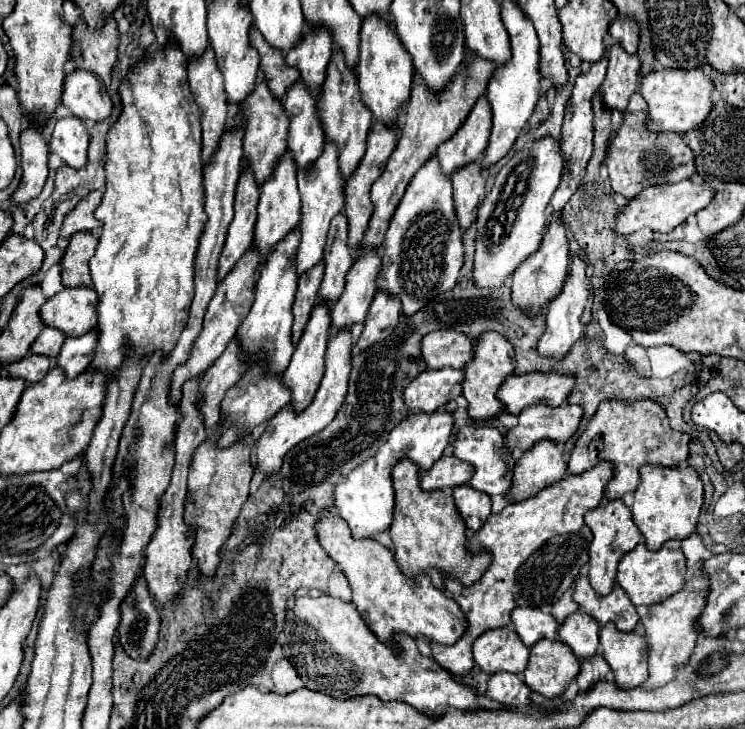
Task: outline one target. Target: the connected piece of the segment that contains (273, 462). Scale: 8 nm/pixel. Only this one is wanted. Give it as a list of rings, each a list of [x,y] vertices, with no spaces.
[[[344,332],[344,336],[332,336],[326,348],[326,372],[320,382],[320,388],[312,400],[312,404],[304,412],[288,412],[288,406],[282,408],[264,428],[260,438],[256,440],[256,468],[266,474],[268,478],[274,476],[282,464],[286,454],[302,440],[318,434],[324,430],[336,416],[338,408],[344,402],[346,388],[348,388],[348,376],[350,376],[350,332]]]

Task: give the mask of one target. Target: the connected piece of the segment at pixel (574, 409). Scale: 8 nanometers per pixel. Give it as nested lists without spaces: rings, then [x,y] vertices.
[[[564,402],[562,406],[534,404],[520,412],[518,424],[508,432],[506,446],[528,450],[538,440],[554,440],[564,444],[576,430],[582,420],[584,410],[578,404]]]

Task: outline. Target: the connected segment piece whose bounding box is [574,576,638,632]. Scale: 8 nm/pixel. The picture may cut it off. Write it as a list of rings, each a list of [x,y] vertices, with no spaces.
[[[578,576],[574,584],[574,602],[580,606],[582,614],[592,616],[602,626],[614,622],[618,630],[632,632],[638,624],[638,612],[620,586],[616,586],[608,596],[596,596],[588,576]]]

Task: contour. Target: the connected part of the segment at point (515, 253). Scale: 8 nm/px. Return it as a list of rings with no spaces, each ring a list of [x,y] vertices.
[[[542,138],[516,152],[494,178],[494,186],[478,208],[478,236],[474,256],[474,280],[478,286],[502,286],[508,276],[538,250],[546,232],[546,206],[550,204],[562,176],[560,144]]]

